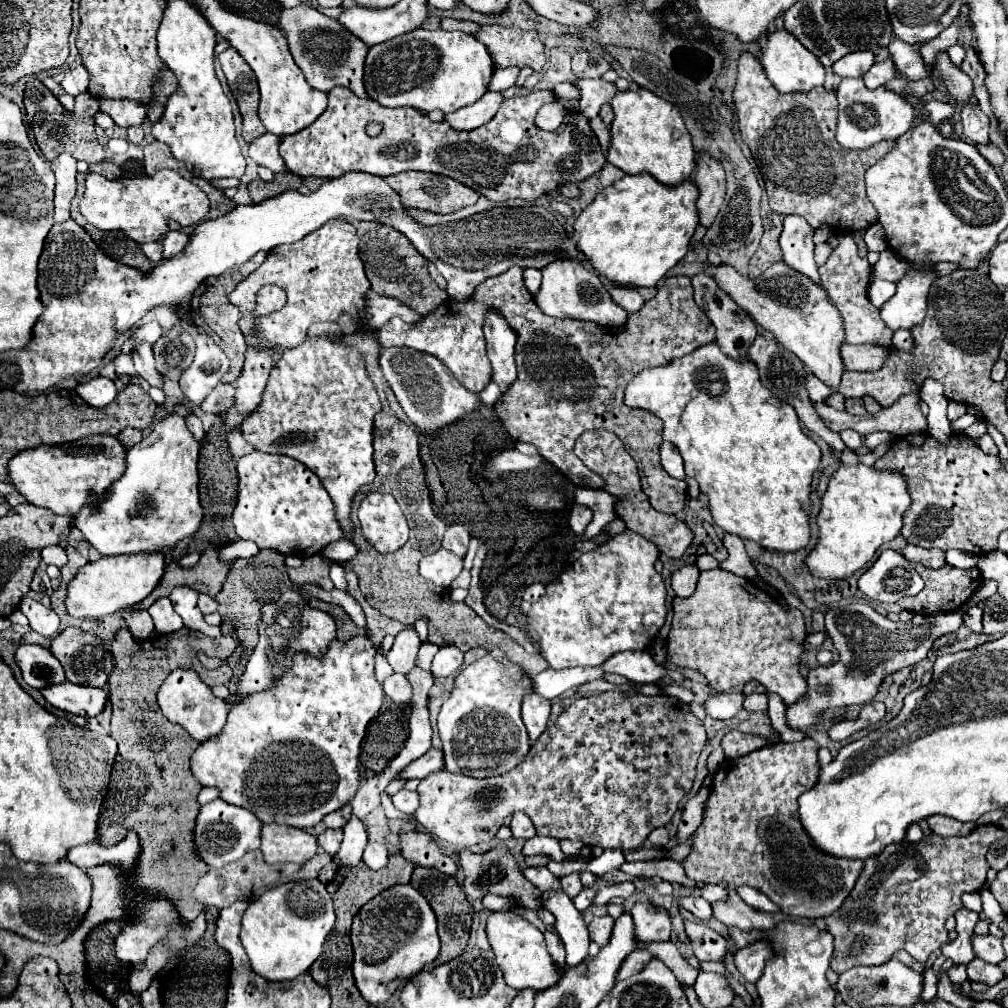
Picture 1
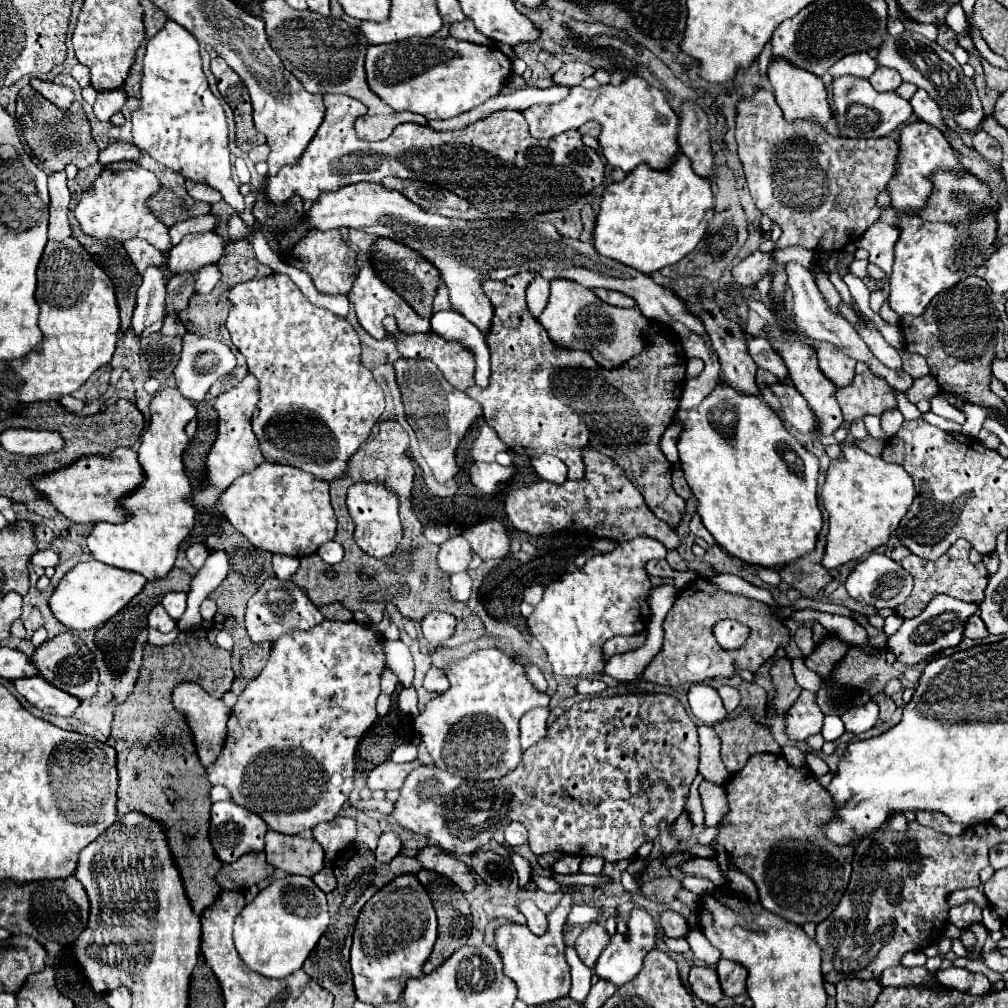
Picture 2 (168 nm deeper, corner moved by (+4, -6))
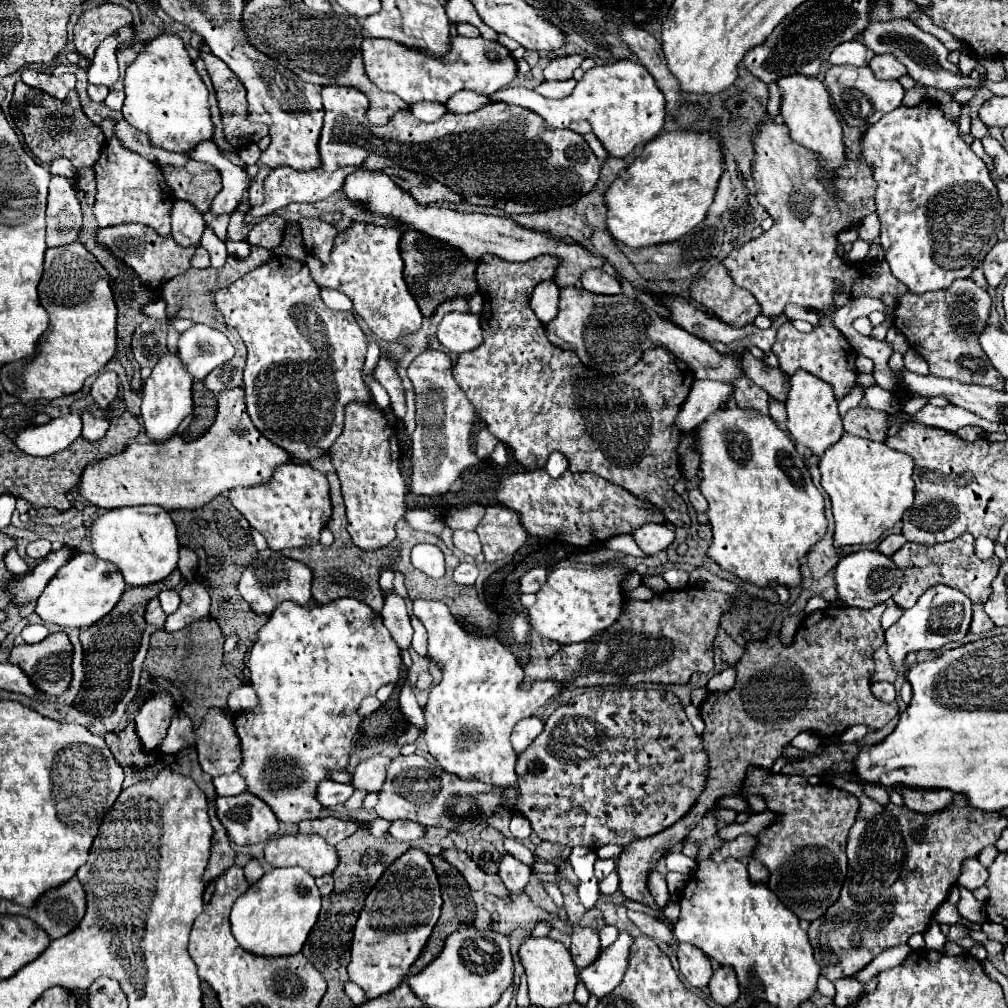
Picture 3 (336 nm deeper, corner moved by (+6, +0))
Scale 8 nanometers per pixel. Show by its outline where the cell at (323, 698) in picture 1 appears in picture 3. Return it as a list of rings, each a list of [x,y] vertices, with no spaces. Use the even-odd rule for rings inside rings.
[[[339,598],[339,600],[331,600],[325,606],[321,606],[321,604],[299,606],[299,604],[291,604],[291,600],[285,600],[283,604],[279,604],[273,610],[273,614],[269,614],[267,624],[257,632],[257,642],[251,648],[247,666],[251,670],[251,686],[255,688],[255,692],[259,696],[259,706],[253,708],[253,710],[237,712],[237,716],[235,716],[235,730],[241,736],[241,750],[243,750],[243,766],[239,768],[239,774],[247,780],[249,792],[253,792],[261,800],[265,800],[281,822],[295,822],[297,824],[299,820],[319,818],[323,808],[321,808],[321,804],[315,798],[317,796],[317,782],[327,778],[327,770],[343,772],[347,768],[349,752],[351,752],[351,746],[353,746],[353,736],[357,734],[357,728],[361,724],[361,718],[357,718],[357,708],[359,708],[359,704],[361,704],[361,700],[365,696],[371,696],[381,686],[395,684],[399,680],[401,650],[399,650],[397,642],[393,640],[393,636],[389,636],[389,630],[385,628],[381,616],[375,614],[365,602],[361,602],[357,598]]]

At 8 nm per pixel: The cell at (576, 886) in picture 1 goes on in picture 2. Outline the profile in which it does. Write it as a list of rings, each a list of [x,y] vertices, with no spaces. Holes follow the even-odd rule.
[[[567,894],[561,898],[559,906],[547,915],[547,934],[543,934],[541,938],[531,934],[531,930],[527,930],[527,926],[513,924],[513,922],[501,924],[495,930],[495,948],[501,954],[503,972],[507,974],[507,978],[511,978],[517,984],[519,1000],[523,1000],[529,1006],[553,1002],[553,1000],[559,1000],[569,994],[571,978],[569,978],[569,966],[565,962],[563,950],[565,950],[565,945],[574,946],[574,942],[585,928],[583,925],[568,926],[565,924],[571,908],[573,908],[573,900]]]

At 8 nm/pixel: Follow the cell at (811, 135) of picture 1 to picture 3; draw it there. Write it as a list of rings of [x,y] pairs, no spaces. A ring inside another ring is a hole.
[[[765,118],[755,130],[753,144],[755,144],[753,178],[755,178],[755,188],[757,188],[757,200],[765,206],[765,210],[771,214],[775,224],[763,236],[749,240],[741,248],[735,248],[721,264],[727,268],[727,272],[731,274],[737,286],[749,290],[757,298],[765,316],[769,318],[781,316],[787,304],[797,304],[797,306],[817,310],[817,312],[829,310],[833,306],[835,292],[843,292],[853,298],[859,298],[859,296],[881,298],[883,294],[891,294],[899,298],[907,292],[903,288],[905,284],[901,284],[897,278],[891,276],[886,260],[873,262],[869,266],[864,266],[864,261],[847,266],[847,262],[839,258],[837,254],[837,234],[845,228],[857,226],[865,216],[875,212],[875,180],[873,180],[871,168],[863,160],[859,160],[857,164],[847,160],[847,164],[837,170],[835,180],[837,180],[839,190],[837,194],[831,196],[831,192],[827,192],[823,186],[817,156],[813,152],[807,152],[797,142],[793,142],[787,126],[777,126],[775,120]]]

